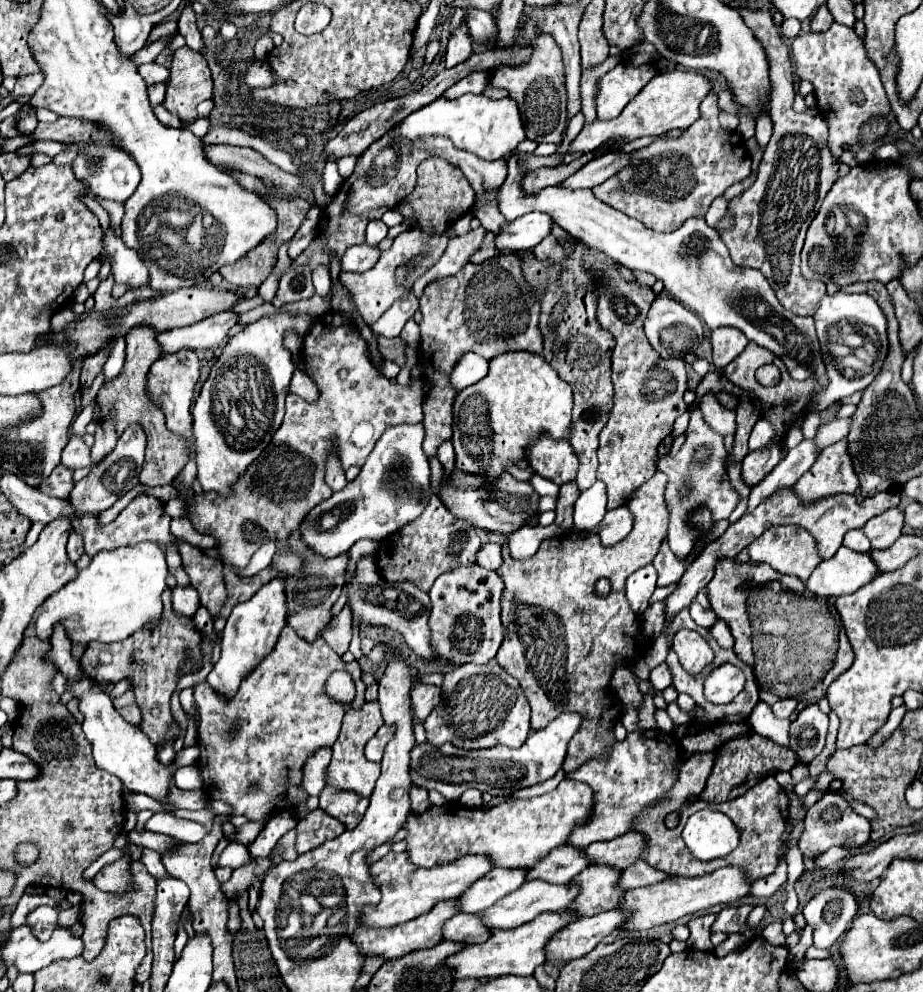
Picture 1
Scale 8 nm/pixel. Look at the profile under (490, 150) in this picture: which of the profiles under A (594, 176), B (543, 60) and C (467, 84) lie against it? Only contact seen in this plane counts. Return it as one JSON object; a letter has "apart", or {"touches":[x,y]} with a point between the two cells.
{"A":"apart","B":{"touches":[519,115]},"C":{"touches":[461,96]}}

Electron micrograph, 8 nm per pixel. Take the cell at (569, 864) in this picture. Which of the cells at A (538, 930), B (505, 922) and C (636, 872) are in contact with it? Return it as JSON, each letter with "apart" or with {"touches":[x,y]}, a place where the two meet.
{"A":"apart","B":{"touches":[548,882]},"C":"apart"}

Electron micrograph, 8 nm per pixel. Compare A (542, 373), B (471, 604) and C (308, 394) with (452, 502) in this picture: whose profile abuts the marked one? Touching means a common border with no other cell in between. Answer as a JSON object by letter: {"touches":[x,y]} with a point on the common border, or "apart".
{"A":{"touches":[473,474]},"B":"apart","C":"apart"}

